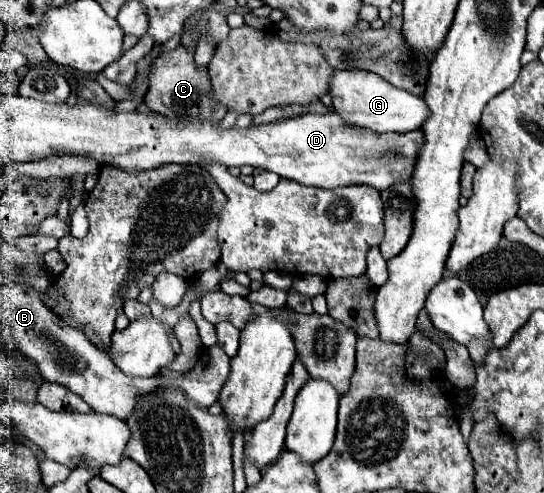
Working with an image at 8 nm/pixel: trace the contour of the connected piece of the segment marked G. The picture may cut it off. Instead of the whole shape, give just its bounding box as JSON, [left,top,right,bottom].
[329,71,427,133]

